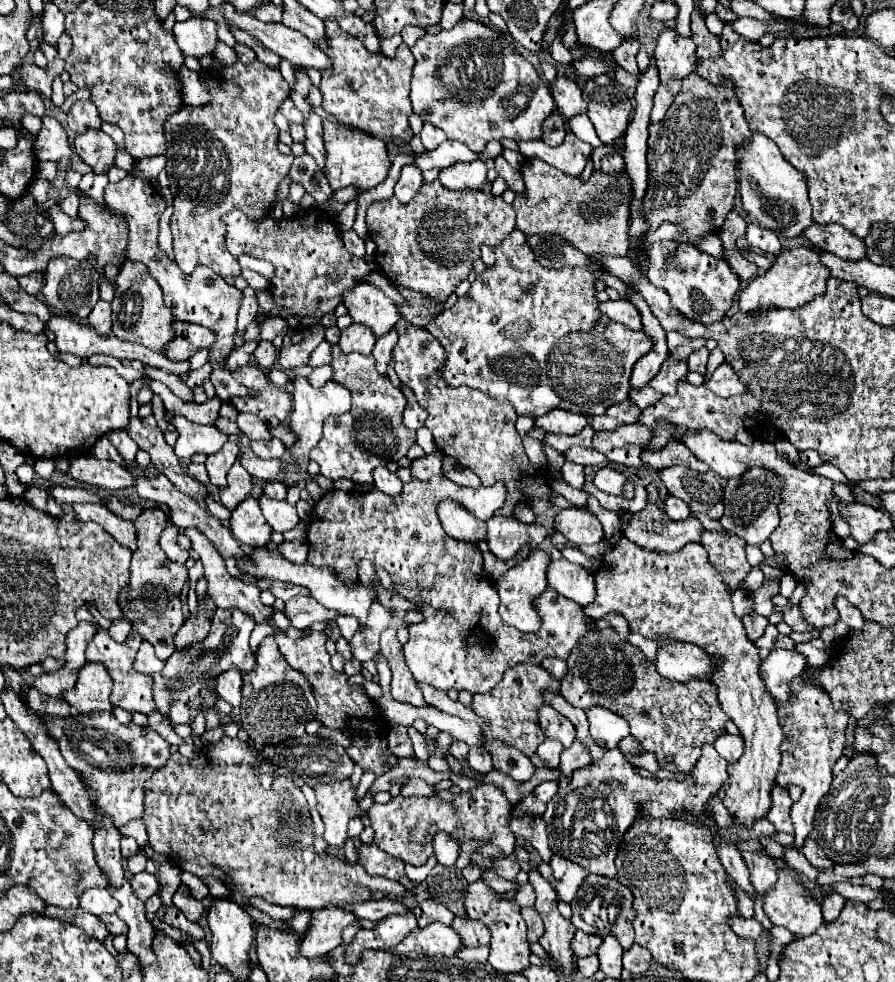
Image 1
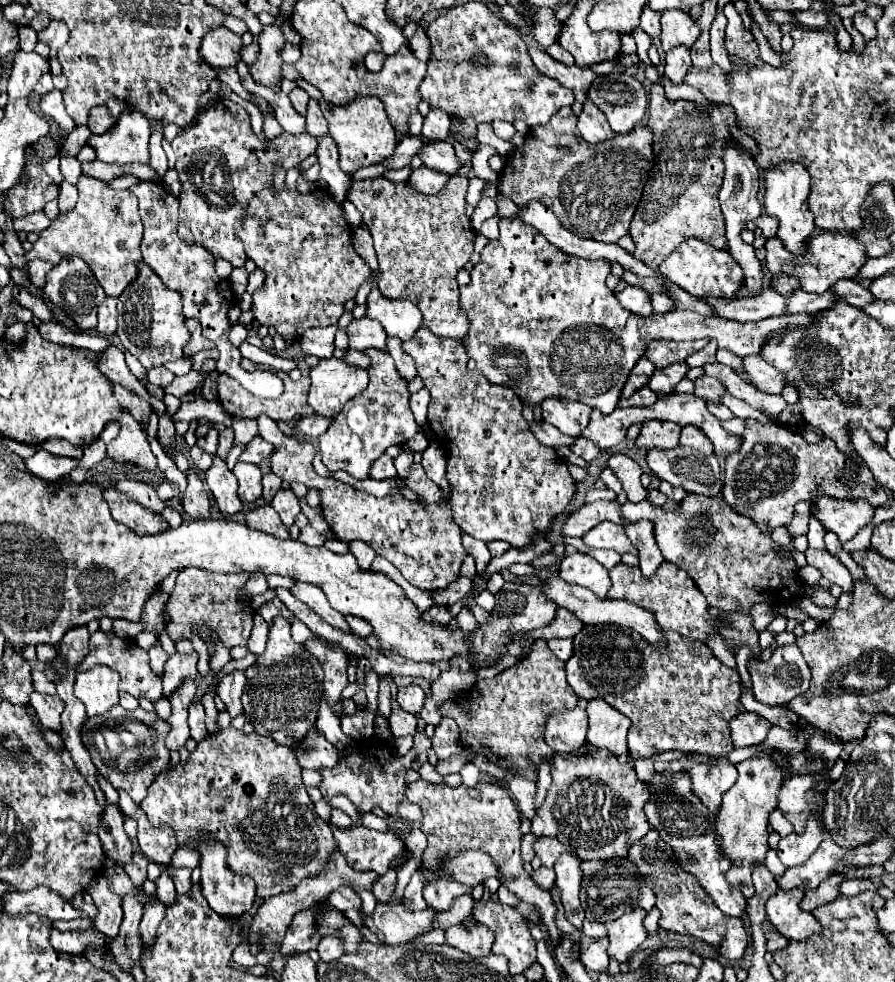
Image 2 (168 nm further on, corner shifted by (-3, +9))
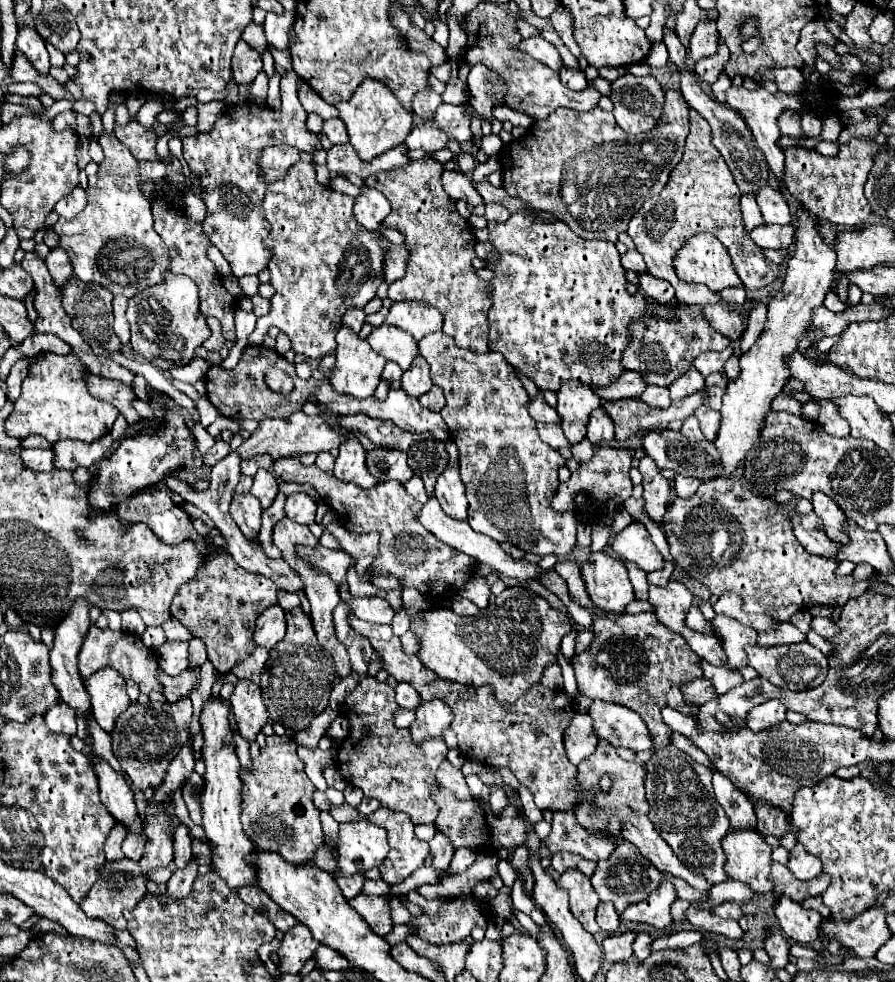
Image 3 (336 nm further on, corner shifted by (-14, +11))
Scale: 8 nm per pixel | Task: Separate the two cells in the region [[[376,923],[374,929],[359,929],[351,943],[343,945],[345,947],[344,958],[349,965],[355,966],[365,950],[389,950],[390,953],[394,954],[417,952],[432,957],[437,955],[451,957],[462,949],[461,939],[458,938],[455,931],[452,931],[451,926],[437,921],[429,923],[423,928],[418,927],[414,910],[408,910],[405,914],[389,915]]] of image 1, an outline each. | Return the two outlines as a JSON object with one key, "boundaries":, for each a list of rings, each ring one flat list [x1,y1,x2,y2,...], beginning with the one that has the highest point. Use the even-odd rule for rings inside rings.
{"boundaries":[[[414,910,405,914,394,914,376,922,374,929,359,929,351,943,344,944,345,961,355,966,365,950,387,951,396,947,404,937,418,929,418,921]],[[437,921,429,923,423,928,418,927,405,936,396,947,388,950,394,954,417,952,432,957,437,955,451,957,461,949,461,939,458,938,455,931,452,931,452,927]]]}

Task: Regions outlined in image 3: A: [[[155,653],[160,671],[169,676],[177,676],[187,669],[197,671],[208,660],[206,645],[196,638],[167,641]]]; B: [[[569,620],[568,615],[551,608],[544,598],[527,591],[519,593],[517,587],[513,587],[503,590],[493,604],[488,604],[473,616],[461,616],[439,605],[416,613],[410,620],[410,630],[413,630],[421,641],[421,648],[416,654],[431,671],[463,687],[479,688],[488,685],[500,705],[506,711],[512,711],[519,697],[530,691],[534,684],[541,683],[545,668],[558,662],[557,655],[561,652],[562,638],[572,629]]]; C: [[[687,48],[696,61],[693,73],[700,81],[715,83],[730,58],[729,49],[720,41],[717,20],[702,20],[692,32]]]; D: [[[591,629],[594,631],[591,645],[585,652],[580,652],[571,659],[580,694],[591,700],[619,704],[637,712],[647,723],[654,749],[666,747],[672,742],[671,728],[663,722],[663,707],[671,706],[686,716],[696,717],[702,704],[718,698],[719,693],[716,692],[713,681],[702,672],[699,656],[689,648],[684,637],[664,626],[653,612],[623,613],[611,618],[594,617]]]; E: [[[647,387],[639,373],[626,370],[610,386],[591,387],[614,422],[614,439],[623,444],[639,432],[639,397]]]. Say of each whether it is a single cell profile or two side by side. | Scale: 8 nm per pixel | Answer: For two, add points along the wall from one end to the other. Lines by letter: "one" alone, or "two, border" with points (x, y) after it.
A: two, border (188, 641), (187, 661), (190, 668)
B: one
C: two, border (720, 41), (715, 53), (696, 61)
D: two, border (704, 675), (689, 680), (681, 688), (682, 697), (689, 704), (699, 707)
E: two, border (638, 398), (620, 399), (602, 401)

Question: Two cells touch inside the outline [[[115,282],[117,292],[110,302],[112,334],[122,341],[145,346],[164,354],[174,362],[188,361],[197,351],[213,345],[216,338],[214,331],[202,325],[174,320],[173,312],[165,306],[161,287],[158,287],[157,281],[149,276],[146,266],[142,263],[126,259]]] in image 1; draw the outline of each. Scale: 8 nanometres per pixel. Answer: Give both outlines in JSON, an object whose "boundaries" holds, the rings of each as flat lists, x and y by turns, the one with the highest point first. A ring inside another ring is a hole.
{"boundaries":[[[123,262,122,269,115,280,117,292,110,304,112,305,112,334,125,342,139,344,150,350,164,354,168,343,173,342,176,333,172,327,174,321,171,312,164,303,161,287,149,276,146,266,142,263]],[[174,320,172,327,176,335,173,342,168,343,164,355,174,362,188,361,197,351,211,347,216,338,214,331,202,325]]]}

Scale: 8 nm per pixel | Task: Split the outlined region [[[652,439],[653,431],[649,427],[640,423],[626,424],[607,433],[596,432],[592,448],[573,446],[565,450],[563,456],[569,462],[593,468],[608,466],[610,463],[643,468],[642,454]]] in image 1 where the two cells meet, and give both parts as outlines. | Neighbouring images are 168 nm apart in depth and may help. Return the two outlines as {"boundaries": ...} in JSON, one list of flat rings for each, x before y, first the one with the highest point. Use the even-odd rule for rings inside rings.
{"boundaries":[[[626,424,607,433,596,432,592,449,600,451,611,463,643,468,642,454,652,439,653,431,649,427]],[[573,446,563,452,563,456,569,462,575,462,582,465,589,465,593,468,600,468,600,466,608,466,611,462,600,451,592,448,583,448,581,446]]]}

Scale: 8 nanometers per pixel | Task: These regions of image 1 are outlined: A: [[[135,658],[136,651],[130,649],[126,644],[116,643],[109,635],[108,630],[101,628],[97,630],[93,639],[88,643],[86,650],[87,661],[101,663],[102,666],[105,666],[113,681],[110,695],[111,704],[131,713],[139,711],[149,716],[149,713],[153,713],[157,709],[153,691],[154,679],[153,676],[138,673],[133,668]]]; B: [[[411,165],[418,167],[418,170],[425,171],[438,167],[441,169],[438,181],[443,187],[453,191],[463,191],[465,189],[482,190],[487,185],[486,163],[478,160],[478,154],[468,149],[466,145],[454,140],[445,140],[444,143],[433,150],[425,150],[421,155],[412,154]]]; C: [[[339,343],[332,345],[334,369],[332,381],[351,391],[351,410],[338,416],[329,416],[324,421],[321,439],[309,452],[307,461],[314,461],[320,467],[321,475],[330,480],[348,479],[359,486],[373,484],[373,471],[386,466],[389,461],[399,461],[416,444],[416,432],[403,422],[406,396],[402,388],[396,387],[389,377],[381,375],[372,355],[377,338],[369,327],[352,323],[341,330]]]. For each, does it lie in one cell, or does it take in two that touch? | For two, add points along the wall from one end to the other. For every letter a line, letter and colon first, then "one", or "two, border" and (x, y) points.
A: one
B: two, border (477, 160), (457, 161), (441, 169)
C: two, border (337, 346), (346, 353), (358, 351), (363, 354), (371, 354)

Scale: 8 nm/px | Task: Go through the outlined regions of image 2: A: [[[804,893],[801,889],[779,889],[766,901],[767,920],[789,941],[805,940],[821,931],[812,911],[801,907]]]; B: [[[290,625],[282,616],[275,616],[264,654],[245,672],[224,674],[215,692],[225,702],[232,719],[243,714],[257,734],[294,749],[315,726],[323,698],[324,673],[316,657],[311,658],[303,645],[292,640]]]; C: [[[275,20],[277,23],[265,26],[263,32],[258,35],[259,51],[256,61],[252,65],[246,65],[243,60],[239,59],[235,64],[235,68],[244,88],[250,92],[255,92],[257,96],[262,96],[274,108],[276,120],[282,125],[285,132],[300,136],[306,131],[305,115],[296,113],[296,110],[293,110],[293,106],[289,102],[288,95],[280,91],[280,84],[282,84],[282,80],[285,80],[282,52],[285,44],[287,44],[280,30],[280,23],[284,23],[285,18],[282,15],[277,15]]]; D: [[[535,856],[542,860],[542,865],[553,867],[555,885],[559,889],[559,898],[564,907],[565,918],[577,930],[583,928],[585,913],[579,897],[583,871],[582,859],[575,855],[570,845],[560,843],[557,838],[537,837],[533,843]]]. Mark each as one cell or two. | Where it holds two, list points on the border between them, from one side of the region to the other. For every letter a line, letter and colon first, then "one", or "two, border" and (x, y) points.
A: one
B: two, border (245, 672), (246, 680), (240, 697), (243, 713)
C: two, border (247, 65), (246, 69), (249, 75), (257, 83), (269, 87), (274, 92), (280, 92)
D: two, border (574, 853), (564, 851), (555, 860), (553, 867)

